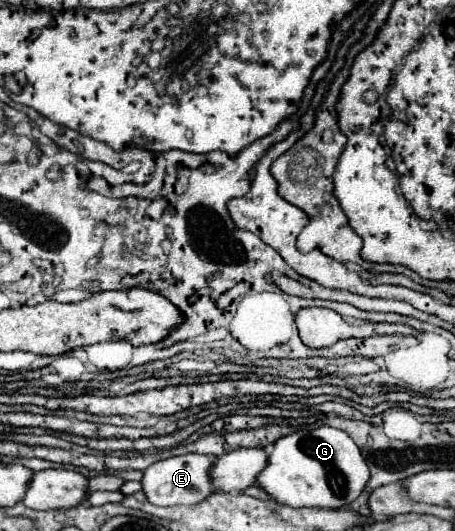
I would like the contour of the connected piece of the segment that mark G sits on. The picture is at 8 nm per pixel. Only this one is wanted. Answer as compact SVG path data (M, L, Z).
M320 427L314 431L296 431L280 437L268 453L268 463L256 477L274 501L288 507L322 507L338 509L350 505L370 479L366 461L348 433L334 427Z

